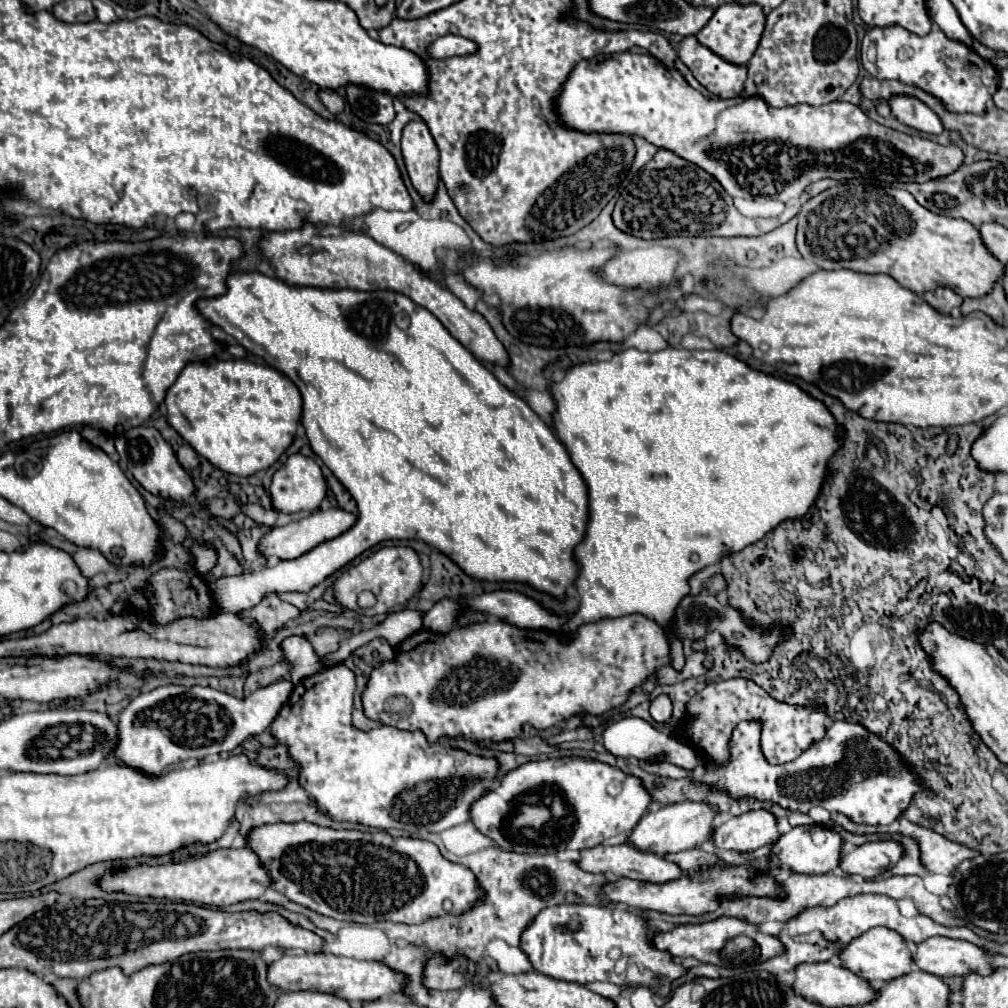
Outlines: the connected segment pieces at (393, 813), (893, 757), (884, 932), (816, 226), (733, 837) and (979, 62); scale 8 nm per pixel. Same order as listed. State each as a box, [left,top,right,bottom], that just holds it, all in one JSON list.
[[269,664,497,832],[691,720,927,826],[839,926,913,984],[797,186,1005,298],[711,810,779,852],[861,24,999,112]]

